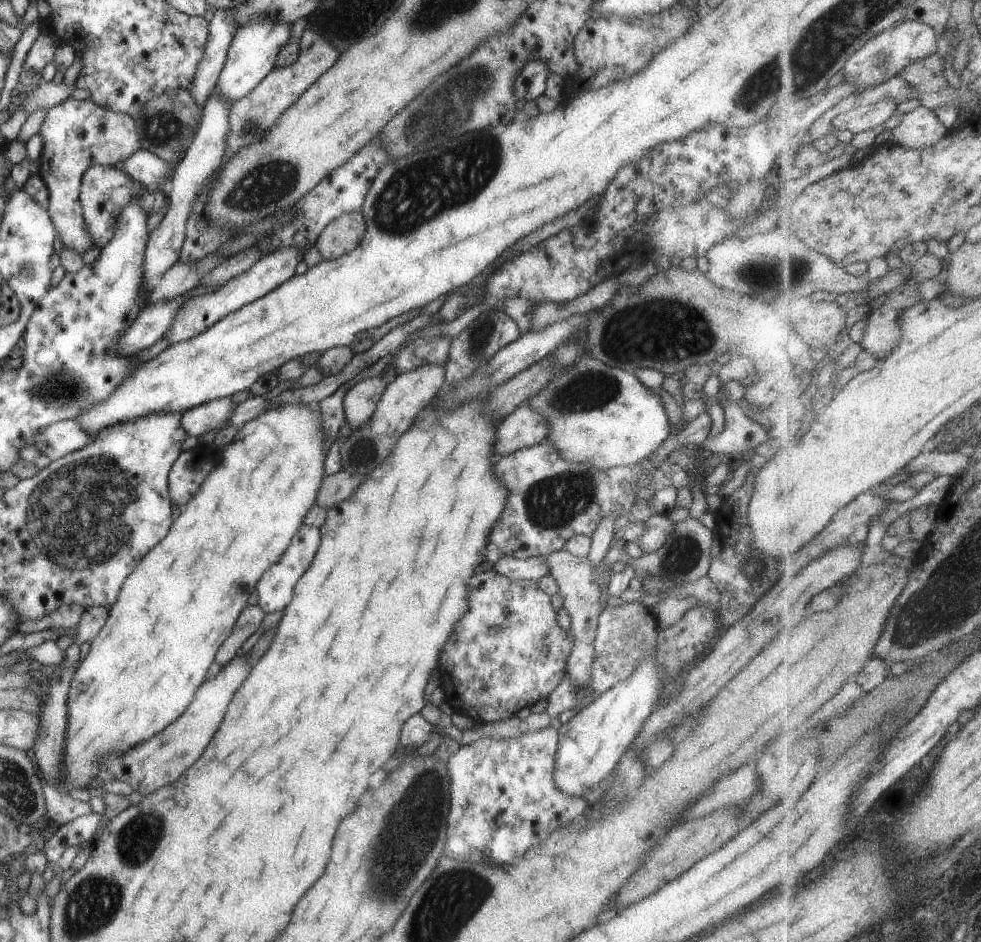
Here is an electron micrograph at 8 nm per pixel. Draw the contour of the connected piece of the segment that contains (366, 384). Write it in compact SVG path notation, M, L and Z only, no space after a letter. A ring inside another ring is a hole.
M385 374L357 381L343 396L343 413L345 423L352 430L369 420L373 414L381 394L388 385L389 378Z

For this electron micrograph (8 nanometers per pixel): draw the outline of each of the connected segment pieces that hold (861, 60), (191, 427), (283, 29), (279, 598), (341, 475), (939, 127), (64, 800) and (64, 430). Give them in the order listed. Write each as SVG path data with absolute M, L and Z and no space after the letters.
M906 20L899 23L893 29L888 29L880 36L873 38L868 44L864 44L861 51L848 58L848 63L843 68L844 82L873 87L892 80L900 76L911 62L936 54L939 48L939 42L937 42L939 37L935 29L923 22Z
M229 396L199 404L182 412L179 418L181 430L189 437L210 436L228 425L227 418L233 414L235 406Z
M259 18L259 20L249 20L241 28L236 28L229 49L225 64L215 80L214 91L221 100L227 104L233 104L241 100L245 94L249 94L255 86L274 68L273 64L279 50L285 42L290 40L291 24L279 24L269 18Z
M301 524L297 528L297 532L293 534L293 540L289 542L289 548L285 548L283 556L279 558L277 564L273 564L261 578L259 578L259 598L258 606L261 608L261 612L267 614L267 612L275 612L275 610L281 610L287 606L287 602L291 600L291 594L293 594L293 586L297 582L297 578L307 570L307 566L311 564L311 558L317 550L317 544L319 544L320 531L315 526L307 526Z
M339 470L331 476L323 476L319 490L315 494L314 504L321 508L331 508L333 504L345 500L349 494L353 494L353 490L357 488L357 484L361 484L363 476L359 474L349 474L345 470Z
M921 106L907 113L902 122L892 130L893 142L906 148L931 148L945 138L949 129L935 114Z
M41 781L41 790L45 798L46 817L59 825L91 813L88 802L73 800L66 793L57 792L53 786L44 781Z
M64 419L54 424L47 424L40 432L33 434L33 442L39 454L50 461L83 448L94 440L93 434L85 434L75 419Z

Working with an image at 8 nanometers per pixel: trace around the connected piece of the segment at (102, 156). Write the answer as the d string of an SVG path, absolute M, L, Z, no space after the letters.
M68 97L49 109L38 134L43 139L37 176L47 188L48 216L62 248L71 248L81 255L94 248L83 220L83 208L78 195L83 172L93 165L117 166L121 160L140 149L140 140L133 118L97 106L90 99Z

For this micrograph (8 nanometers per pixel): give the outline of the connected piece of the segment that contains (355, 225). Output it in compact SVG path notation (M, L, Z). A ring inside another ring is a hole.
M360 210L341 214L331 220L316 237L314 247L323 260L334 260L351 252L365 233L365 222Z

